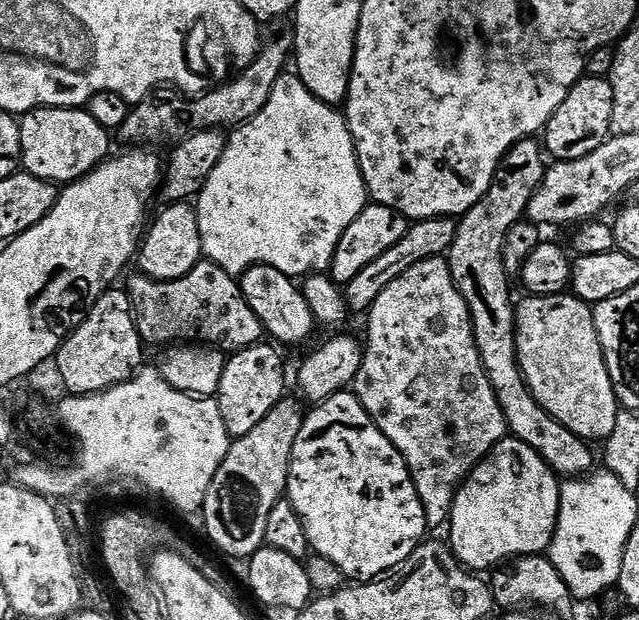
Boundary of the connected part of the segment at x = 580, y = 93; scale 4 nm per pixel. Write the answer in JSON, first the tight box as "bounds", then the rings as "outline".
{"bounds":[541,78,613,162],"outline":[[[580,78],[565,96],[561,108],[553,112],[542,131],[541,142],[546,153],[550,157],[552,154],[552,159],[568,162],[581,156],[589,156],[589,152],[601,148],[601,144],[607,141],[611,134],[612,96],[613,90],[607,78]]]}

